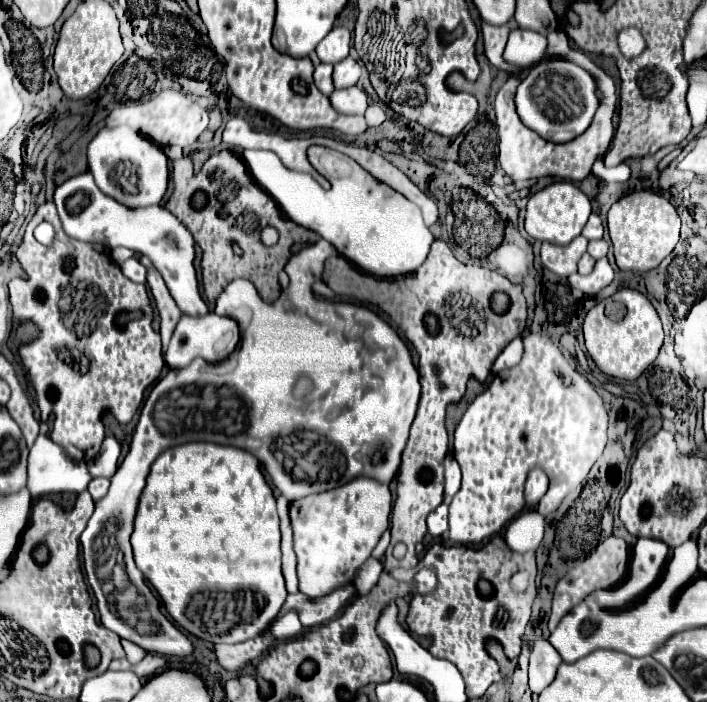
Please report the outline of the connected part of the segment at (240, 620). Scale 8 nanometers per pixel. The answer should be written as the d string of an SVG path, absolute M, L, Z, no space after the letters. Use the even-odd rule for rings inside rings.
M188 443L166 449L154 461L146 479L132 547L138 569L156 589L172 619L188 633L210 643L242 643L258 637L274 621L288 597L280 567L276 498L260 471L260 461L238 447ZM216 605L220 605L220 621L214 621Z

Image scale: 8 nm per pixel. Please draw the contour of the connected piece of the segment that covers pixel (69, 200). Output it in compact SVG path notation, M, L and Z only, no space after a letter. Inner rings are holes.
M90 173L76 175L58 185L54 191L54 203L58 207L58 215L66 235L78 241L104 245L104 231L120 231L120 239L113 243L113 247L106 248L113 250L126 247L140 255L146 255L162 273L170 295L184 315L200 317L208 313L208 307L200 297L194 269L194 239L190 231L166 207L144 207L140 211L132 211L120 203L114 203L114 199L102 195ZM138 213L144 213L144 217Z

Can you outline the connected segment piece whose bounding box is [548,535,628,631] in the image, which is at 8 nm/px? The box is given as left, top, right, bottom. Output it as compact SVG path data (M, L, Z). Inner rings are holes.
M614 535L600 541L600 545L596 547L596 551L592 555L588 555L586 559L576 561L576 565L558 581L556 591L554 591L554 599L552 599L552 613L550 613L548 629L552 631L558 625L558 621L574 605L578 605L584 597L588 597L590 593L616 585L622 579L622 575L626 573L626 567L628 567L628 545L626 545L626 541L620 539L620 537L614 537Z

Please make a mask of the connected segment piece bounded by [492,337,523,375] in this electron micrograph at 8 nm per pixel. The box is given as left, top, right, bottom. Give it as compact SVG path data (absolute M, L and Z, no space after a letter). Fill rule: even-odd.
M517 337L512 340L497 357L494 365L492 366L492 373L497 375L504 369L509 369L514 365L517 365L523 355L523 343L522 338Z

